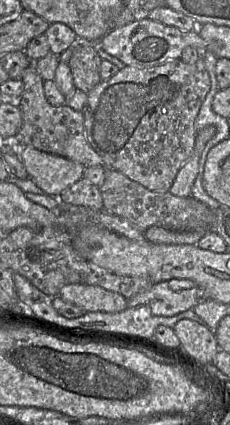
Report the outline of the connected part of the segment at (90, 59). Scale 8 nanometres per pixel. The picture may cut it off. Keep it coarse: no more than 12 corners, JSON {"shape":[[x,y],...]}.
{"shape":[[75,42],[69,66],[76,89],[101,81],[98,43]]}

